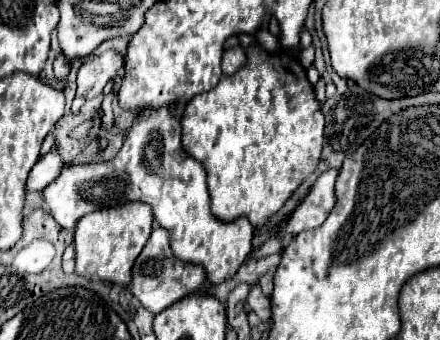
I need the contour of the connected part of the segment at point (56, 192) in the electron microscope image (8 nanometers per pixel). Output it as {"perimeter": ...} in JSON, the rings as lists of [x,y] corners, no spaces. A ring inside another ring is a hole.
{"perimeter":[[[166,107],[158,111],[146,111],[144,115],[138,115],[130,133],[124,139],[122,149],[118,155],[106,163],[90,163],[90,165],[64,165],[58,179],[54,179],[46,189],[44,189],[44,199],[46,207],[54,215],[54,219],[64,227],[64,229],[74,229],[76,221],[96,209],[102,207],[112,207],[112,205],[122,205],[130,201],[144,201],[152,207],[154,219],[158,221],[160,227],[164,227],[170,233],[170,247],[174,257],[186,263],[194,263],[204,267],[206,279],[214,285],[224,283],[230,279],[240,265],[246,261],[246,257],[252,253],[252,235],[254,227],[246,217],[240,217],[232,223],[222,223],[210,213],[210,195],[208,195],[208,185],[206,185],[206,175],[202,163],[198,163],[194,157],[190,157],[182,149],[182,127],[180,119],[170,115]]]}

